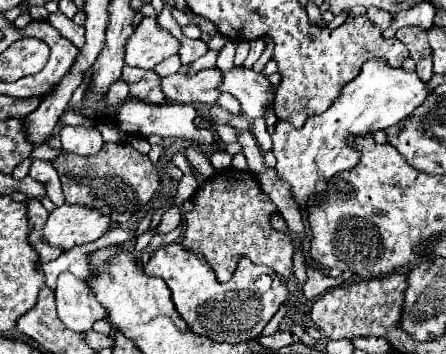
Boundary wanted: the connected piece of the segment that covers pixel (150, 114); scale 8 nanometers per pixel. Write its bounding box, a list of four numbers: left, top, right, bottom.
[115,98,233,172]

